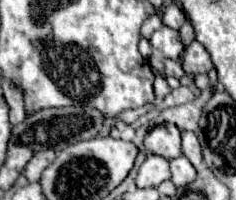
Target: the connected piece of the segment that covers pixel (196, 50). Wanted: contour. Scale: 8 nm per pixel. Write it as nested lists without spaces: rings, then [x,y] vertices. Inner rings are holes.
[[[193,41],[187,49],[185,49],[185,53],[183,53],[183,69],[187,71],[187,73],[191,73],[191,75],[199,75],[199,73],[209,73],[211,69],[213,69],[213,63],[211,63],[211,57],[209,57],[209,53],[207,53],[207,49],[201,45],[201,43],[197,43],[197,41]]]

